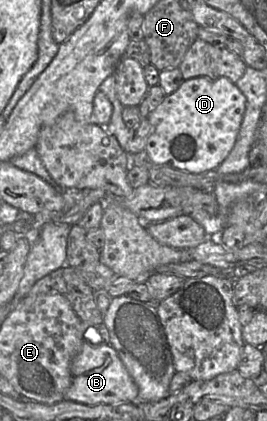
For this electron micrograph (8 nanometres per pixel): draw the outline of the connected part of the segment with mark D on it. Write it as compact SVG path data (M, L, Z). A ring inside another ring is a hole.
M194 77L184 80L176 91L166 95L161 104L150 112L148 120L151 130L146 143L145 156L155 165L192 174L215 170L227 158L235 145L245 109L246 97L236 83L226 77Z

